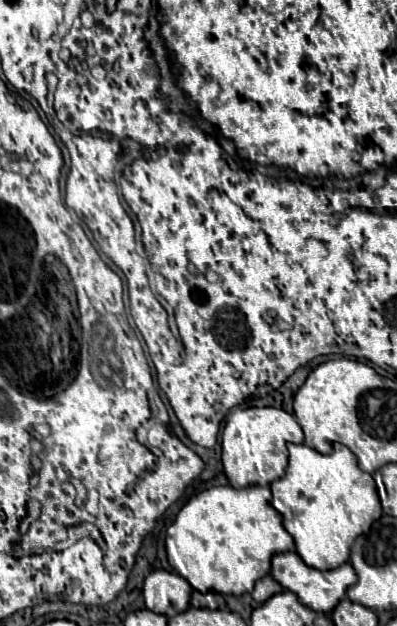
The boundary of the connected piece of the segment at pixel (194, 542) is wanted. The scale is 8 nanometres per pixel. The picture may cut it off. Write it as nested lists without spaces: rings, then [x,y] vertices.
[[[251,485],[245,489],[235,487],[211,487],[195,495],[179,513],[165,537],[169,565],[175,573],[185,577],[189,585],[201,593],[215,591],[221,595],[251,593],[257,579],[271,571],[271,557],[293,549],[293,539],[283,527],[283,517],[271,505],[269,487]]]

